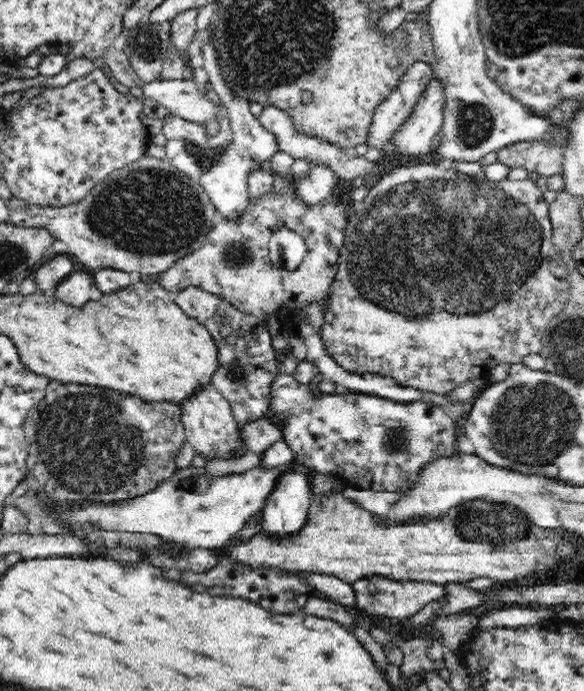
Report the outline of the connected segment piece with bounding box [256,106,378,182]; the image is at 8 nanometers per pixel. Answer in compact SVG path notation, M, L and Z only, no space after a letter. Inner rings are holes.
M266 106L261 114L256 117L260 124L264 128L268 129L270 133L276 135L276 141L278 141L278 147L280 151L287 152L291 154L294 159L296 158L305 158L311 165L314 163L328 165L334 176L342 180L356 180L356 178L364 179L368 181L368 178L373 178L378 174L378 165L377 162L368 161L363 156L358 157L355 154L351 153L349 150L346 150L336 144L332 144L320 137L310 136L302 132L298 132L293 125L292 119L289 117L289 114L286 114L283 110L276 108L275 106Z

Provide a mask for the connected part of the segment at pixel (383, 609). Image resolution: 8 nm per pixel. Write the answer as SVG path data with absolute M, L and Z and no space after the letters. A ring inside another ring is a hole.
M380 576L358 580L350 585L354 587L358 608L370 614L398 618L398 620L415 614L418 610L424 608L426 604L434 602L434 600L444 600L447 594L447 589L442 585L430 582L394 581Z

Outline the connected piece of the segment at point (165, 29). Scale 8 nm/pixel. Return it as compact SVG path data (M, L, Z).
M150 18L144 23L138 24L136 28L128 30L128 34L126 34L126 42L128 43L121 48L128 55L134 72L145 83L160 79L160 72L162 72L164 62L171 47L170 37L170 22L152 23Z

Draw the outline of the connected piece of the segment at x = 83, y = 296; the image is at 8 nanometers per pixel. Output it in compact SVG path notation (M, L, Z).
M77 269L68 278L62 280L52 294L71 307L80 308L90 301L90 290L92 290L93 285L90 275Z

